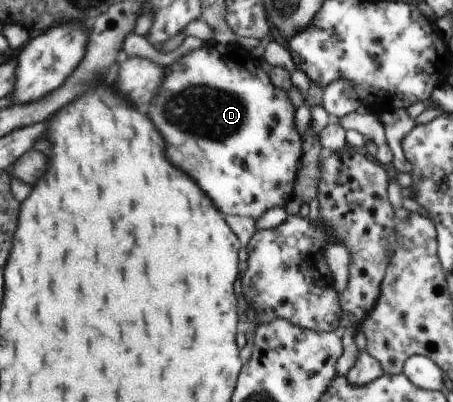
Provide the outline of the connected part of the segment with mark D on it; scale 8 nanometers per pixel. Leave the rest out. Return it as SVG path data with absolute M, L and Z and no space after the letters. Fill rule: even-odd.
M205 43L162 68L162 83L147 106L147 116L155 122L155 130L167 138L167 158L179 170L191 174L199 182L199 190L223 214L252 219L259 218L266 210L285 206L294 191L293 180L301 156L301 140L293 124L296 109L283 89L270 81L269 74L261 68L262 61L237 44Z

